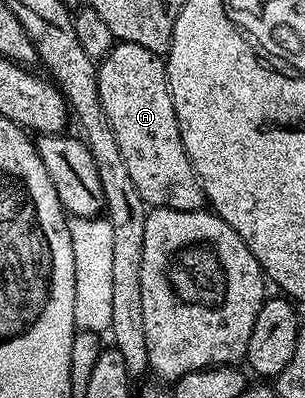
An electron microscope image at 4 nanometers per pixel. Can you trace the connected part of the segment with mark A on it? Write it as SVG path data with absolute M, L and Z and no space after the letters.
M123 41L114 44L112 51L101 58L97 66L97 78L99 79L99 99L103 103L103 111L107 111L111 131L115 131L115 140L118 141L119 151L123 154L123 164L127 166L127 171L131 174L139 195L143 195L146 206L179 211L205 209L207 205L205 192L197 173L193 170L191 159L183 147L179 119L175 115L169 90L167 65L162 54L147 51L147 47L139 47L139 43Z

